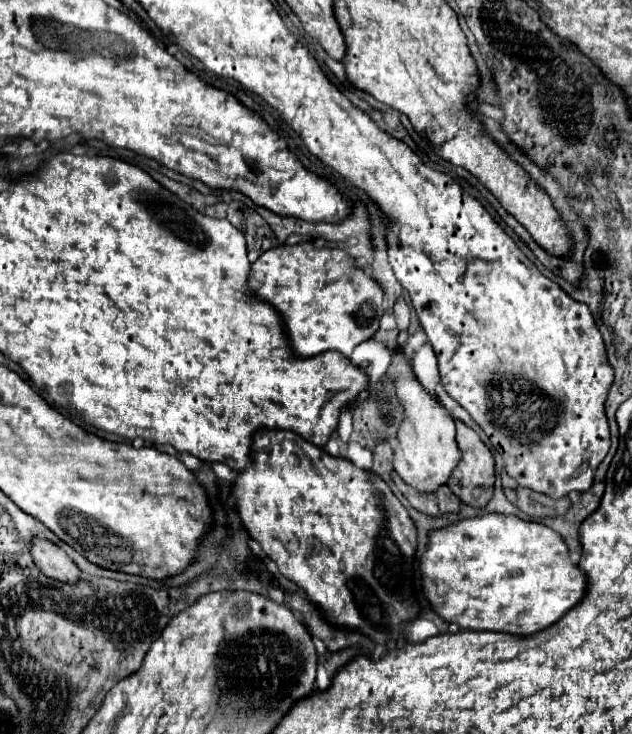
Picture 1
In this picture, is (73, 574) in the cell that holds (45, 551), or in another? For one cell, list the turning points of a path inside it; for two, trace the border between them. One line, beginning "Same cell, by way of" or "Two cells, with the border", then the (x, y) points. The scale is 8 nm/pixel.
Same cell, by way of (59, 562)

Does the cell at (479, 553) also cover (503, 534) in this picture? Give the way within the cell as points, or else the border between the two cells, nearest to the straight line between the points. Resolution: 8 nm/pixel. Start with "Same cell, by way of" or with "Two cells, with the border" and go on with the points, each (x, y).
Same cell, by way of (496, 548)

